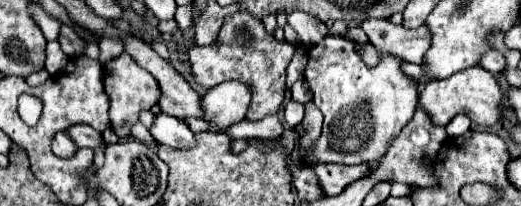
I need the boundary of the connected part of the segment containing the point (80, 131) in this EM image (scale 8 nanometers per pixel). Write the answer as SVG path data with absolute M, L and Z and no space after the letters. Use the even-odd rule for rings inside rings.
M74 125L68 129L68 135L80 145L80 147L90 147L90 149L100 149L104 143L102 143L102 135L88 127L88 125Z

